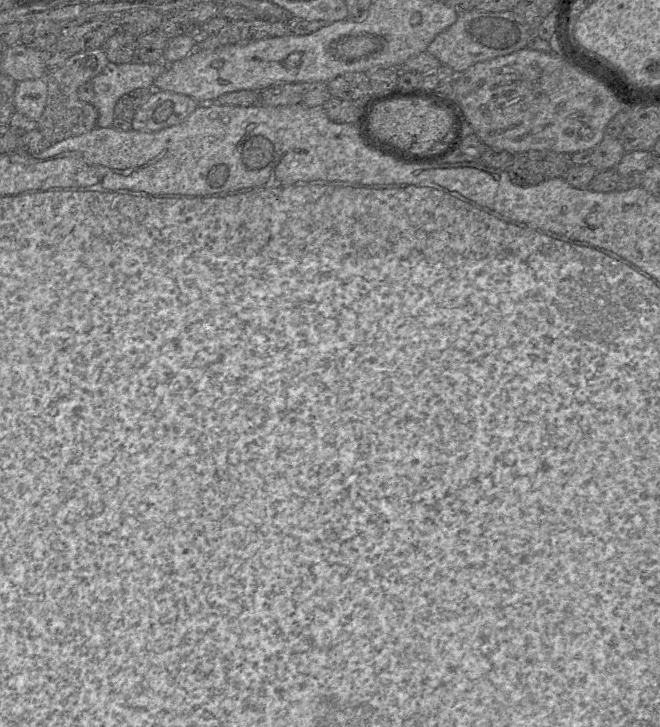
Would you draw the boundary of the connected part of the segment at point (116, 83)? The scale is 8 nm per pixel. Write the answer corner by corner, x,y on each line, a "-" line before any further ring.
109,62
104,70
90,81
94,90
91,104
98,112
97,127
111,127
118,100
136,89
153,89
154,81
164,73
166,67
163,62

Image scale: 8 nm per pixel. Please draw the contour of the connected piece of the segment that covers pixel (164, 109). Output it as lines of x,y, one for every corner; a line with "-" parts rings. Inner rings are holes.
152,90
148,100
131,120
136,131
156,132
183,122
199,103
192,97
172,91

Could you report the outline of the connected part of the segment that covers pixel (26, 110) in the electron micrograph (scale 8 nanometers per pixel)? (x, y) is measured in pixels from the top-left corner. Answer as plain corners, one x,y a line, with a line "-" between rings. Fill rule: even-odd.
45,78
25,80
17,83
14,93
14,106
29,119
38,121
44,112
47,101

